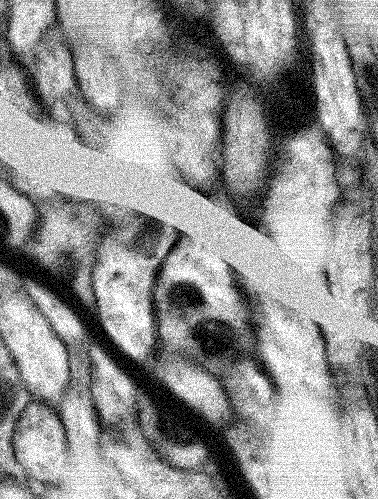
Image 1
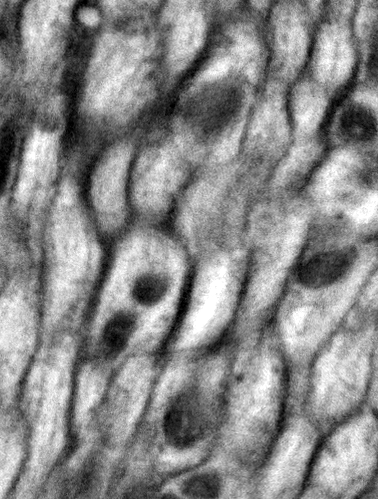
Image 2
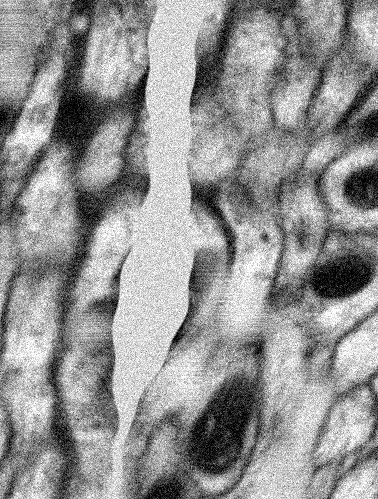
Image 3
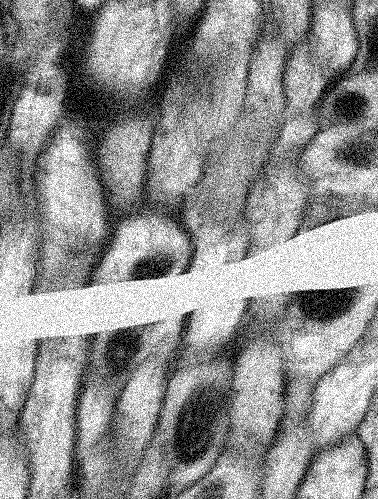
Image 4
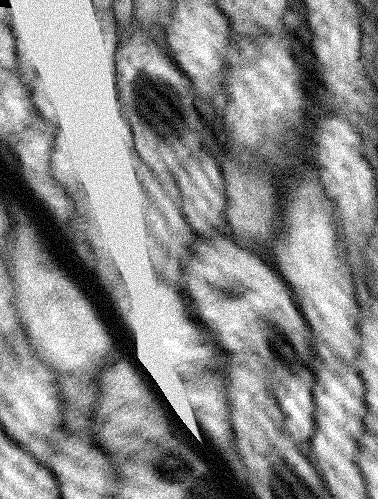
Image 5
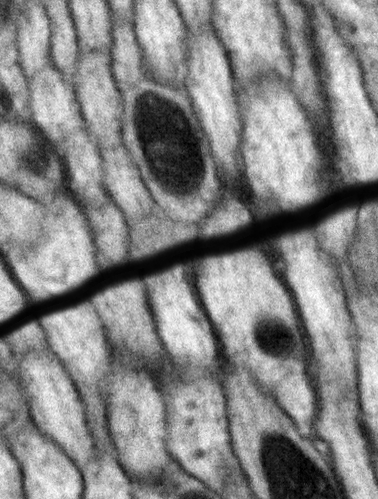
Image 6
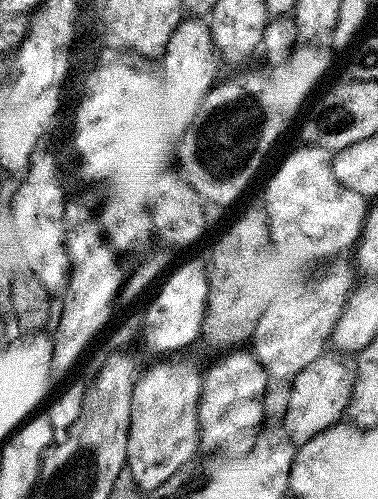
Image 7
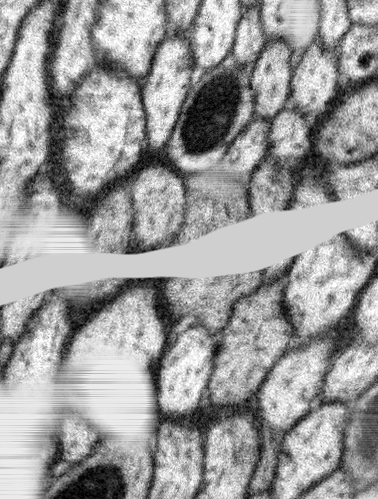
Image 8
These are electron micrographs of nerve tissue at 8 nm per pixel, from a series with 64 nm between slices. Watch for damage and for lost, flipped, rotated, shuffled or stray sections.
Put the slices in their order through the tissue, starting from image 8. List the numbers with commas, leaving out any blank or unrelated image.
8, 6, 7, 5, 2, 4, 3, 1

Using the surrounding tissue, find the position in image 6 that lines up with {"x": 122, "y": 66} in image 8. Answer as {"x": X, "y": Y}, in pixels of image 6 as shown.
{"x": 263, "y": 85}

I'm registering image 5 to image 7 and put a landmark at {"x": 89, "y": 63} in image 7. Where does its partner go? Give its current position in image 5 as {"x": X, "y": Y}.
{"x": 299, "y": 51}

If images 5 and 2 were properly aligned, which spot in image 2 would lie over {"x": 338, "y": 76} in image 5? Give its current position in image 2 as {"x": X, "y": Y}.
{"x": 41, "y": 81}

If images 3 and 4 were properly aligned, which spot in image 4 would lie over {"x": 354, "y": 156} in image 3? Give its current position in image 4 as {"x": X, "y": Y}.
{"x": 339, "y": 126}

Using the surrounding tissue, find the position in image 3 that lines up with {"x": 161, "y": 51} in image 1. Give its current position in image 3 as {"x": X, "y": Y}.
{"x": 229, "y": 74}

